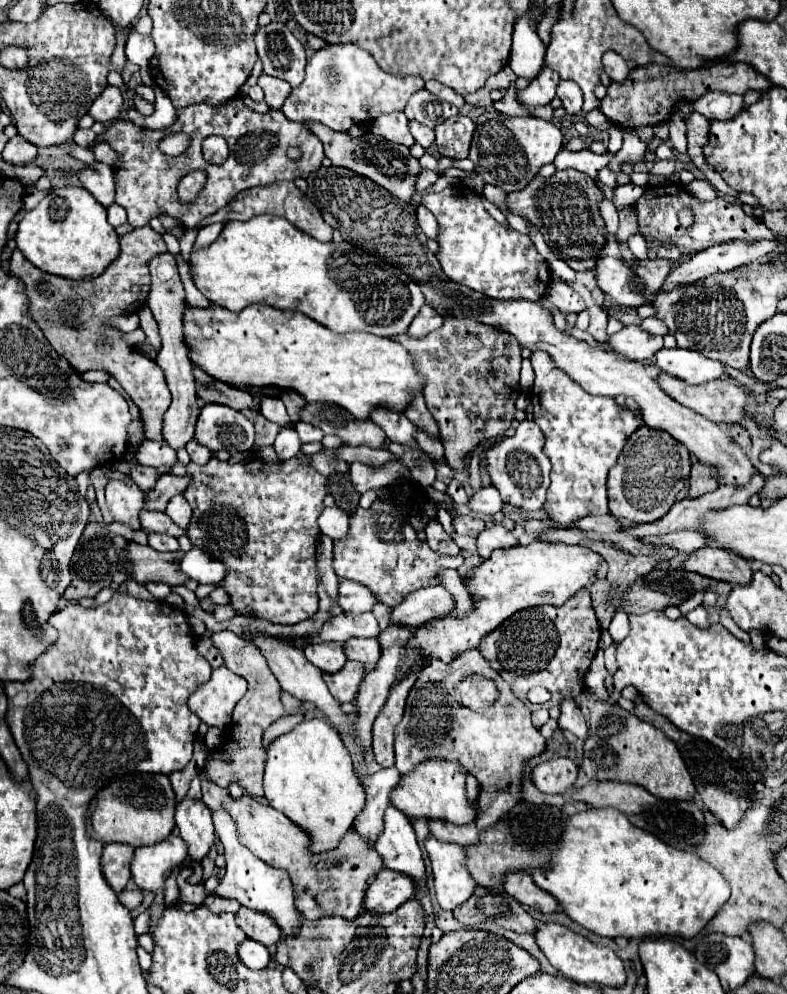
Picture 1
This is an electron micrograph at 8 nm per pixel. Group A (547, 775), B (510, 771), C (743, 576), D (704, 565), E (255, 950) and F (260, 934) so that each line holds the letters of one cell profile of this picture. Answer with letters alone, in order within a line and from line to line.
A
B
C D
E
F

